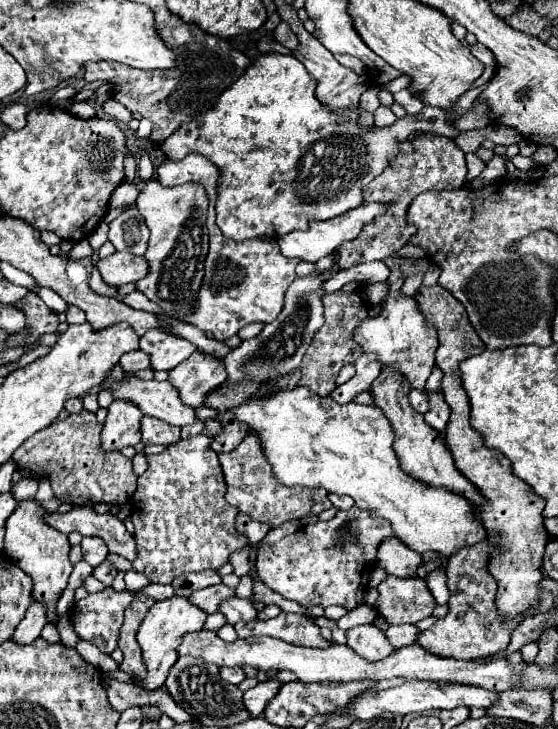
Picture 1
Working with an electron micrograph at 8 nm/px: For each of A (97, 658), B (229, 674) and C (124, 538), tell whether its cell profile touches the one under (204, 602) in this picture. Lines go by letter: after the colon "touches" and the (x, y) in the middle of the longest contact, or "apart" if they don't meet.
A: apart
B: apart
C: apart

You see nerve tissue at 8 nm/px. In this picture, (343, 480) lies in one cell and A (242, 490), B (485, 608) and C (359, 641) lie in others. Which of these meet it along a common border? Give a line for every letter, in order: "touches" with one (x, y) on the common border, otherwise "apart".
A: touches (274, 472)
B: touches (465, 547)
C: apart

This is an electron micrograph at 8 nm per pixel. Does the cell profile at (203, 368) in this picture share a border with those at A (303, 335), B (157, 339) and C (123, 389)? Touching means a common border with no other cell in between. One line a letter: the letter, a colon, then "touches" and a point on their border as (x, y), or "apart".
A: touches (225, 369)
B: touches (183, 359)
C: touches (178, 396)

